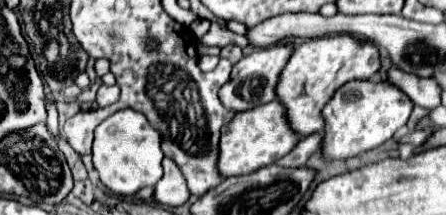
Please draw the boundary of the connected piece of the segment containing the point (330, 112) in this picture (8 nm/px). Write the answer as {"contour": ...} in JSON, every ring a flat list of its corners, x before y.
{"contour":[[352,80,344,84,342,88,336,90,332,100,322,110,326,122,326,134,322,140,322,158,348,160,360,156,366,150,378,148,408,122,410,112,412,112,410,98,388,82,374,84,370,80]]}

